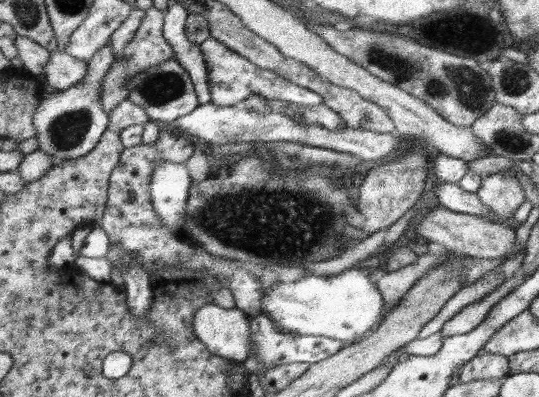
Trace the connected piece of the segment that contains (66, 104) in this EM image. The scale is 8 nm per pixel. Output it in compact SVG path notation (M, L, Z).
M105 44L95 56L87 62L87 75L74 86L55 93L41 91L39 103L33 113L33 126L37 130L38 150L53 158L53 165L60 165L64 160L74 159L89 154L97 146L104 130L110 127L109 117L101 105L101 90L107 70L114 62L111 44Z

